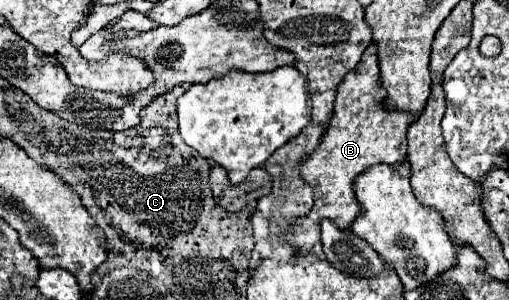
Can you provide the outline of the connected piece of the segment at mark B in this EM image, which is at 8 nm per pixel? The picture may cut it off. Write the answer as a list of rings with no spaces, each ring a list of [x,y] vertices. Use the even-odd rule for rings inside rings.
[[[369,45],[359,65],[347,73],[347,77],[339,85],[337,101],[335,101],[335,117],[321,139],[321,145],[315,153],[301,161],[303,179],[313,187],[315,205],[311,215],[303,221],[297,221],[291,229],[287,229],[287,241],[297,245],[297,253],[311,251],[315,245],[321,245],[319,239],[319,223],[321,219],[331,219],[337,227],[349,227],[353,219],[359,215],[359,203],[353,193],[353,177],[363,173],[367,167],[377,163],[403,163],[407,159],[407,123],[415,121],[413,113],[391,111],[383,103],[387,97],[381,79],[379,79],[379,63],[377,63],[377,47]]]

